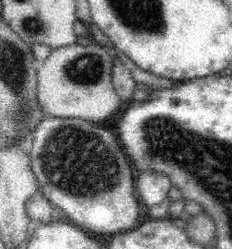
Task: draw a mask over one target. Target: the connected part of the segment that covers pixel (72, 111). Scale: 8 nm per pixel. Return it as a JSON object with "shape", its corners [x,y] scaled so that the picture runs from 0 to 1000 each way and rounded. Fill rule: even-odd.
{"shape":[[[397,169],[388,181],[336,177],[228,197],[216,225],[168,253],[155,293],[155,349],[164,349],[164,414],[181,418],[194,470],[345,474],[371,486],[448,482],[470,474],[526,414],[483,353],[478,281],[491,225],[466,217],[440,185]]]}

